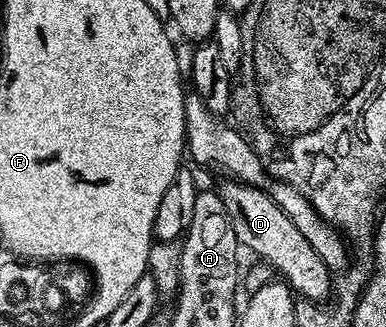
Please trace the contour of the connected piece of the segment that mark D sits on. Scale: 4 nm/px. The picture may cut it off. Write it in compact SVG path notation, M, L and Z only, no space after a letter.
M226 179L217 185L219 198L225 203L225 211L229 223L233 223L233 231L237 235L240 246L244 250L252 249L259 257L264 257L278 276L304 301L323 303L333 293L333 270L309 247L305 235L297 231L297 226L277 203L267 190L258 185L249 185L246 181Z

